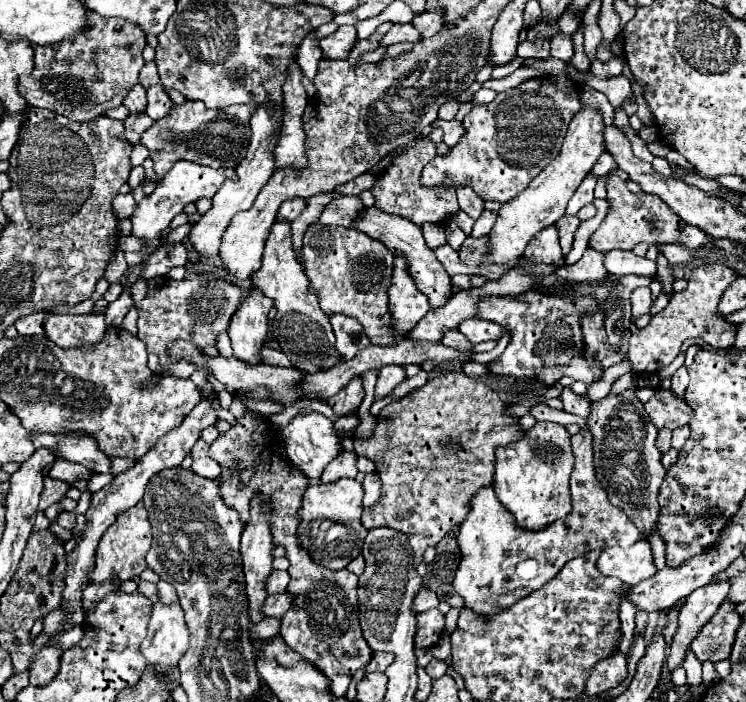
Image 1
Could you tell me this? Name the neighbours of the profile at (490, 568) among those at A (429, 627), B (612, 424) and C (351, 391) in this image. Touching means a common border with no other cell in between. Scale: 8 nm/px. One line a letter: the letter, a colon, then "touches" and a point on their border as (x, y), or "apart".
A: apart
B: touches (606, 490)
C: apart

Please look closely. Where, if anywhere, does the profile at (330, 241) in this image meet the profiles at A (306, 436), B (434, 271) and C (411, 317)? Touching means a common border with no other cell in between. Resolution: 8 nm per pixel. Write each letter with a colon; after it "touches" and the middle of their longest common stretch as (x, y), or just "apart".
A: apart
B: touches (374, 239)
C: touches (389, 303)

